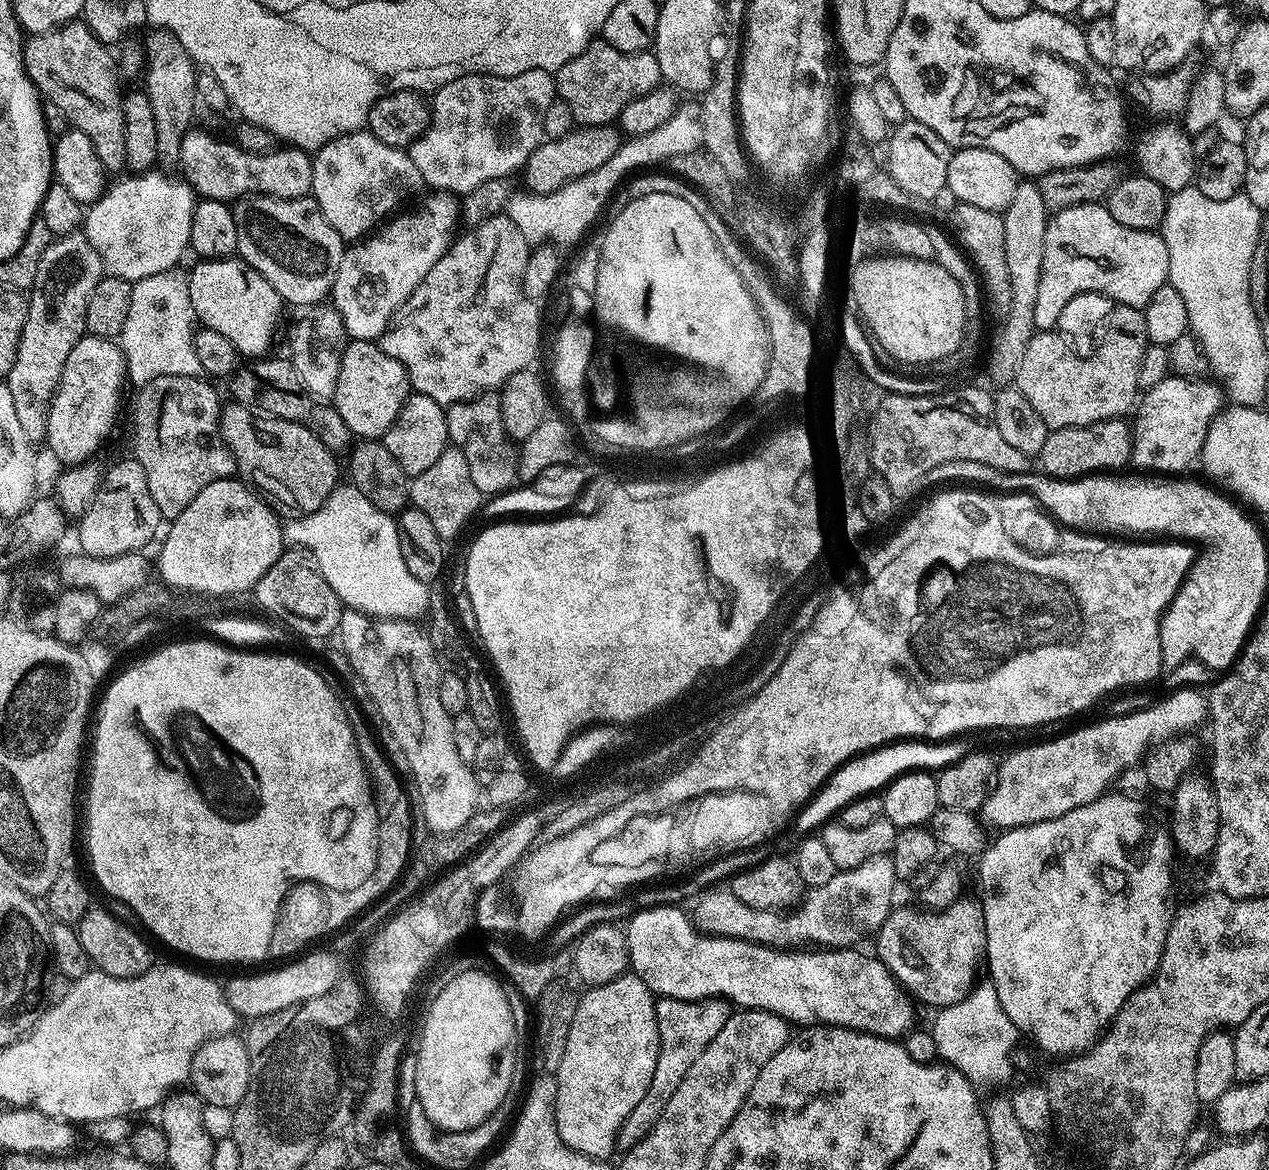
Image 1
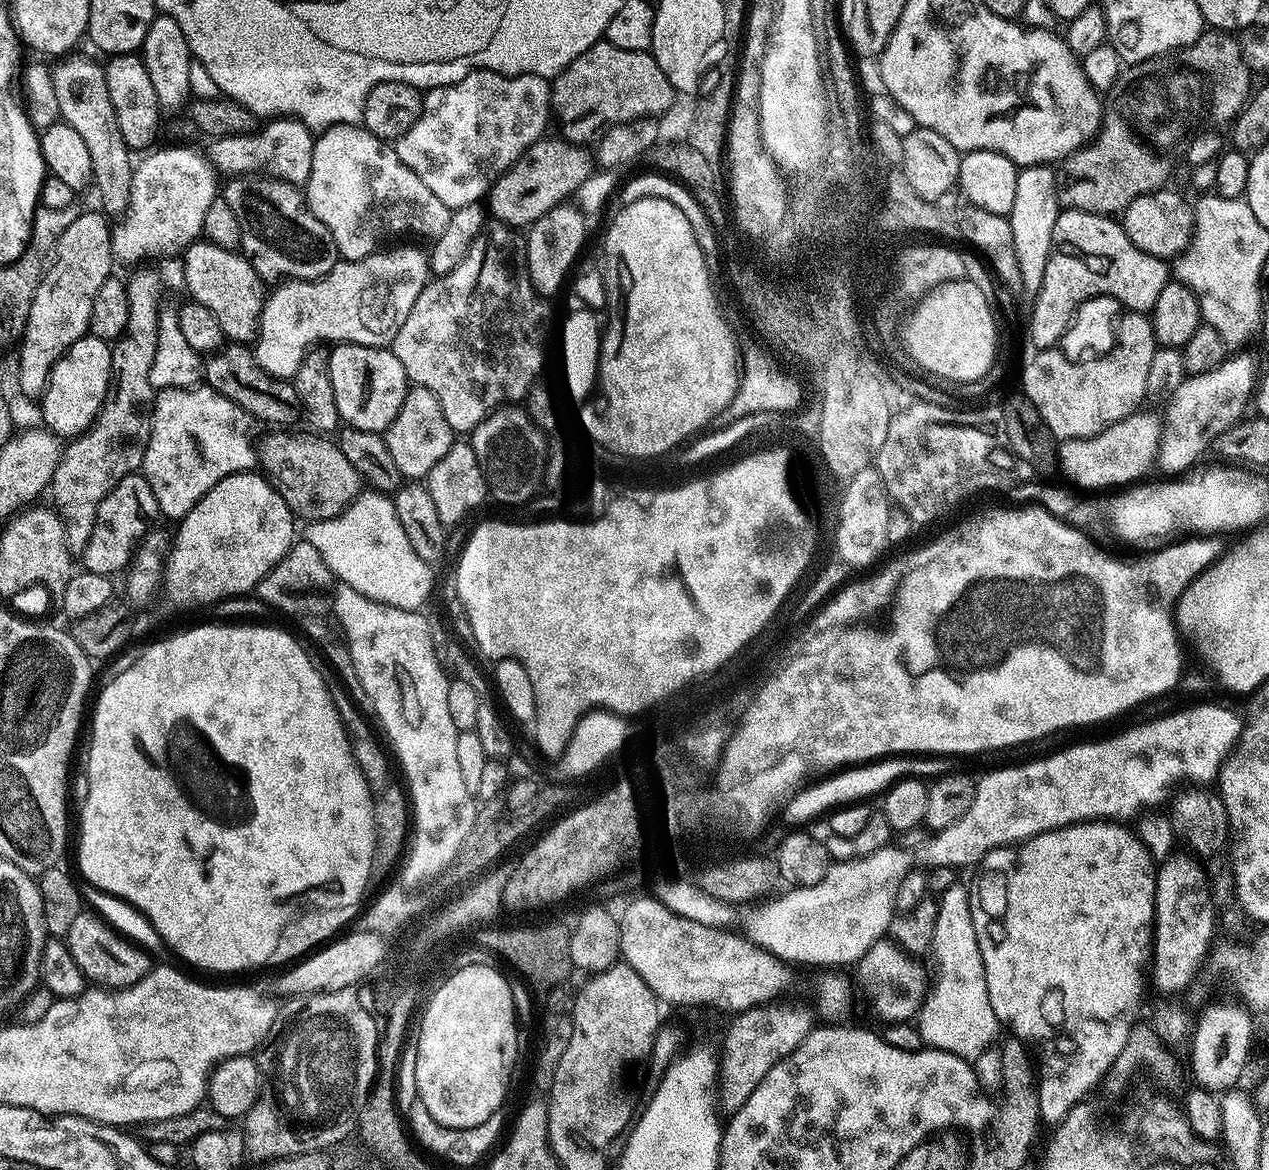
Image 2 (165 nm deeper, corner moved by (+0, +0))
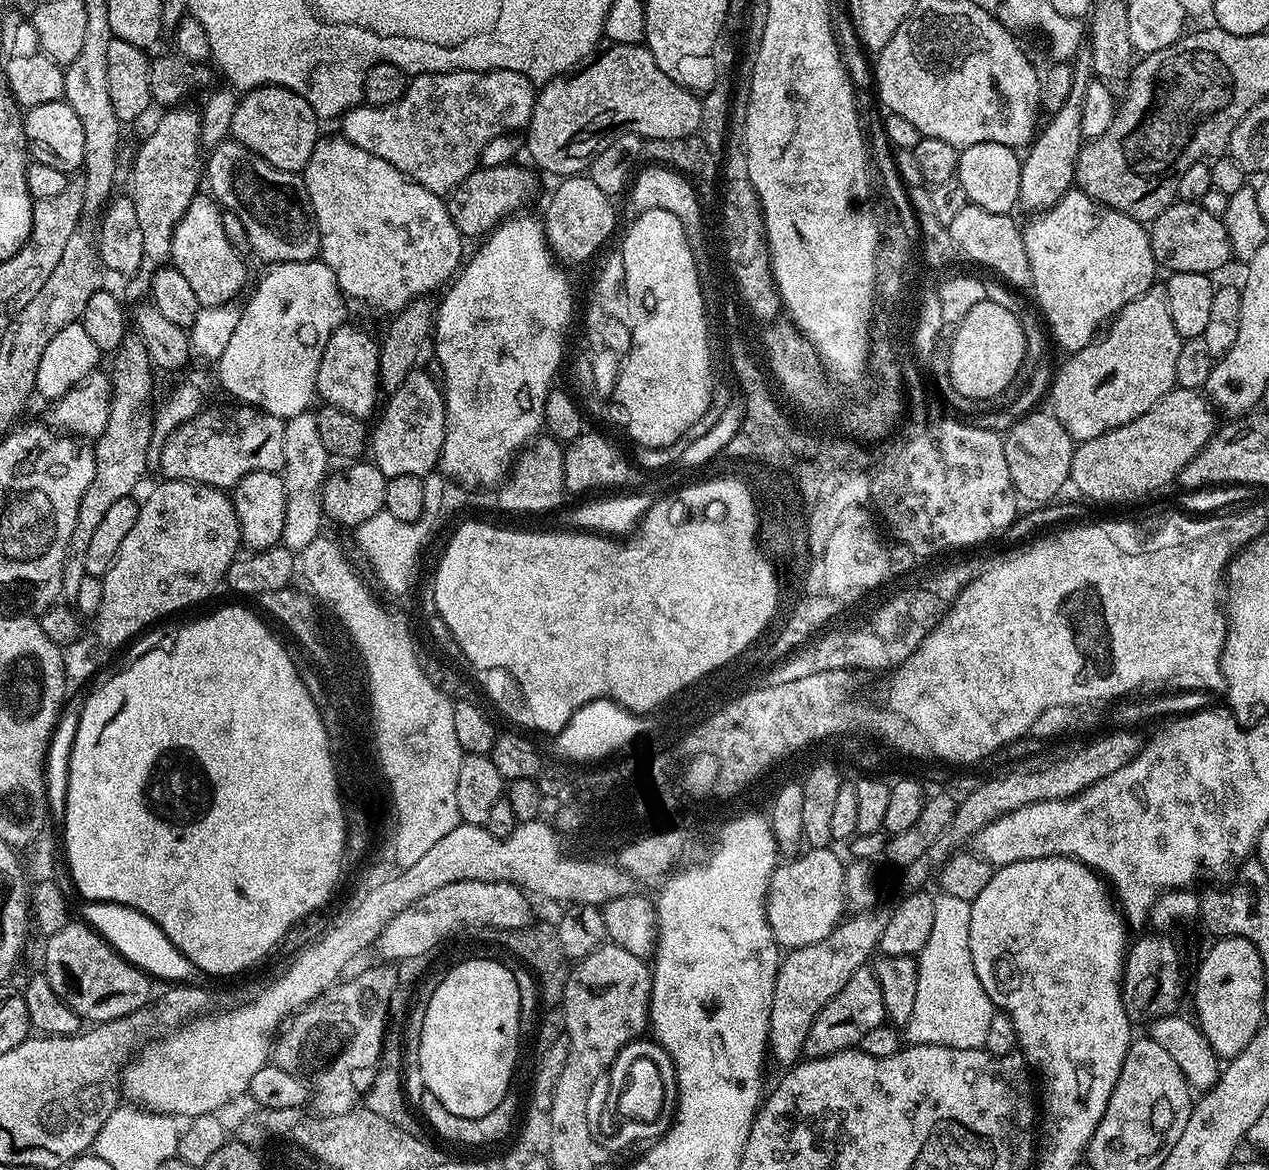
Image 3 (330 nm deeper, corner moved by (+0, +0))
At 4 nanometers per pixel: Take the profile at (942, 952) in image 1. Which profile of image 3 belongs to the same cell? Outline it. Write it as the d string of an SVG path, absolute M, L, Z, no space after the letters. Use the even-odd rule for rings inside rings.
M865 966L850 974L850 982L822 1006L822 1010L814 1018L810 1026L810 1034L806 1034L803 1055L808 1058L829 1056L846 1048L855 1048L860 1040L874 1026L885 1023L886 1015L883 1006L882 989L875 971Z

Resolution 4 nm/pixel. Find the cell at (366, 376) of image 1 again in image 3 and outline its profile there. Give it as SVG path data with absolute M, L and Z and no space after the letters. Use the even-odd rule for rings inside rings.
M351 322L341 324L334 330L334 334L330 334L330 338L322 350L322 362L318 362L316 391L319 399L324 399L325 405L338 410L346 410L346 414L368 418L372 411L374 411L373 413L377 411L382 400L379 357L380 345L377 337L374 338L370 333L355 328Z

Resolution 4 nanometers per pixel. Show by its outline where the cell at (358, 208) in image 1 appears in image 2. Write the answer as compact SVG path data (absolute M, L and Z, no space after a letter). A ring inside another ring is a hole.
M335 124L334 126L323 129L323 131L315 137L312 145L312 153L314 154L314 162L310 162L310 178L306 185L308 209L312 211L314 218L318 218L318 222L322 222L322 226L326 226L326 230L330 230L332 241L336 243L337 253L339 253L343 259L362 260L367 256L379 253L381 249L389 243L389 241L387 242L388 236L404 236L407 232L412 236L420 236L423 232L430 231L435 224L441 229L449 225L452 209L445 206L444 203L429 190L426 186L426 182L422 182L422 178L418 178L418 174L414 174L414 170L410 170L410 168L398 158L395 147L393 147L391 143L379 140L374 134L370 134L370 130L366 130L360 124Z

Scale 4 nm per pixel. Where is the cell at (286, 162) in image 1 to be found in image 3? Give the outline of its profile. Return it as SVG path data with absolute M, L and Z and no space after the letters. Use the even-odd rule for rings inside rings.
M268 84L265 88L245 91L237 99L234 118L230 122L230 136L246 146L246 150L270 162L270 166L300 174L310 162L314 146L320 141L320 124L306 98L294 94L294 90Z

